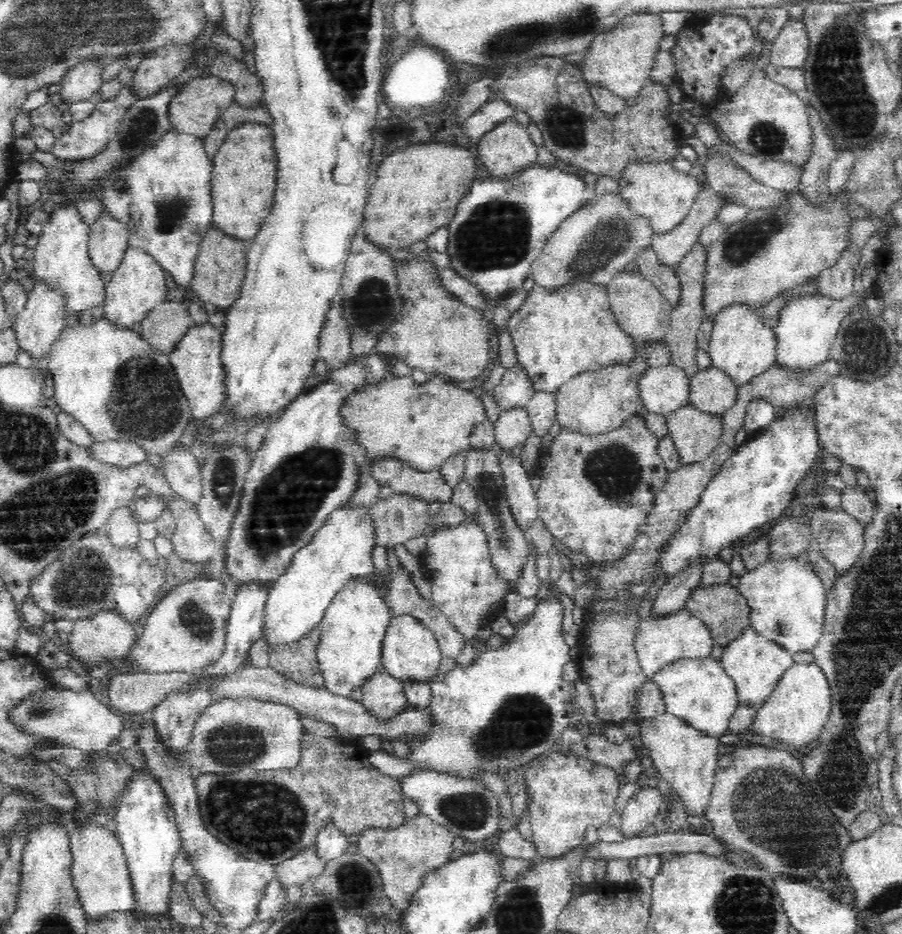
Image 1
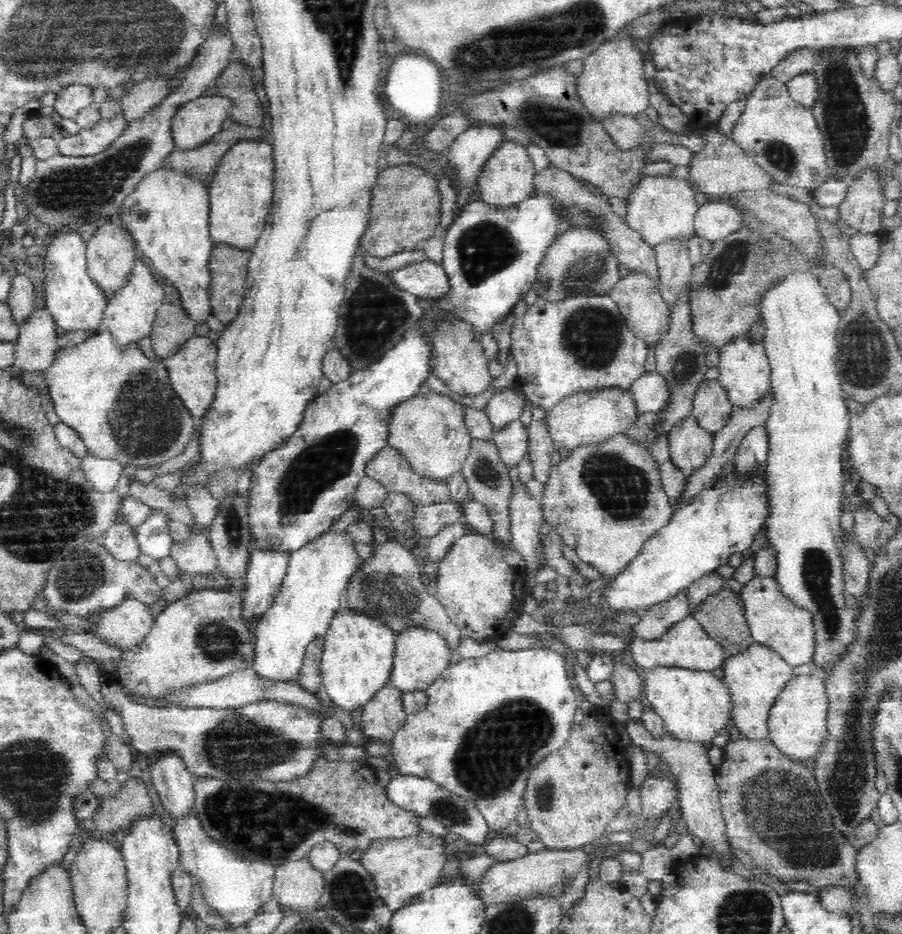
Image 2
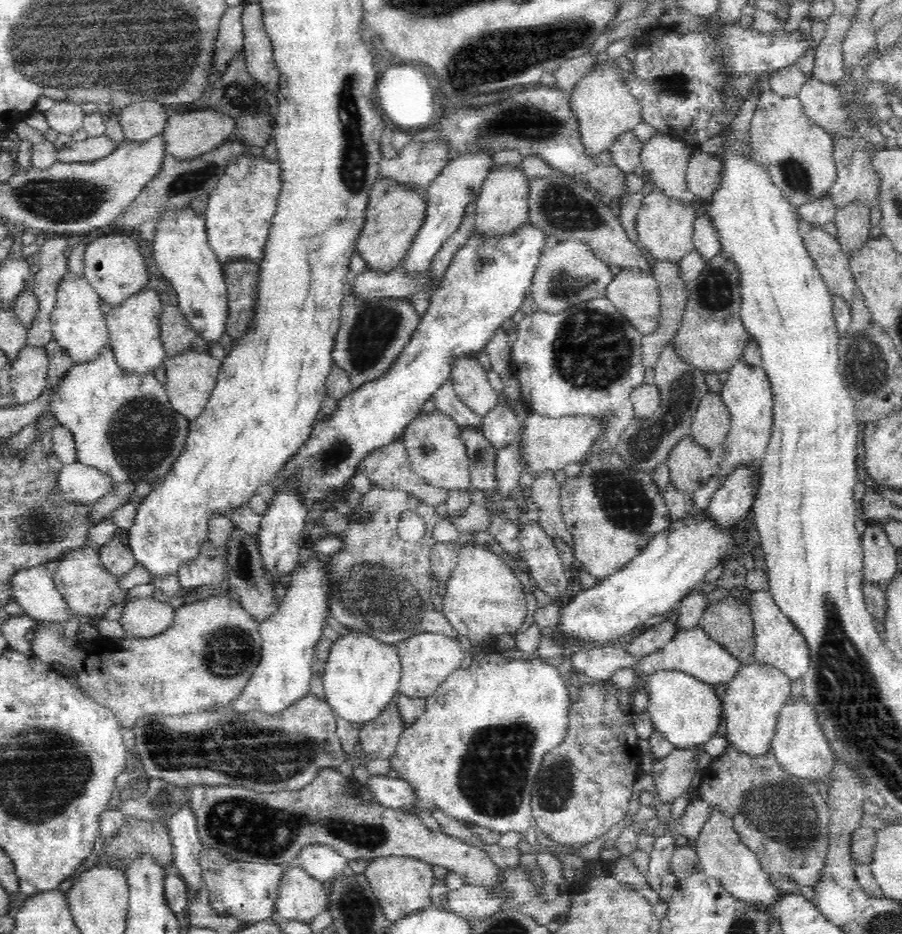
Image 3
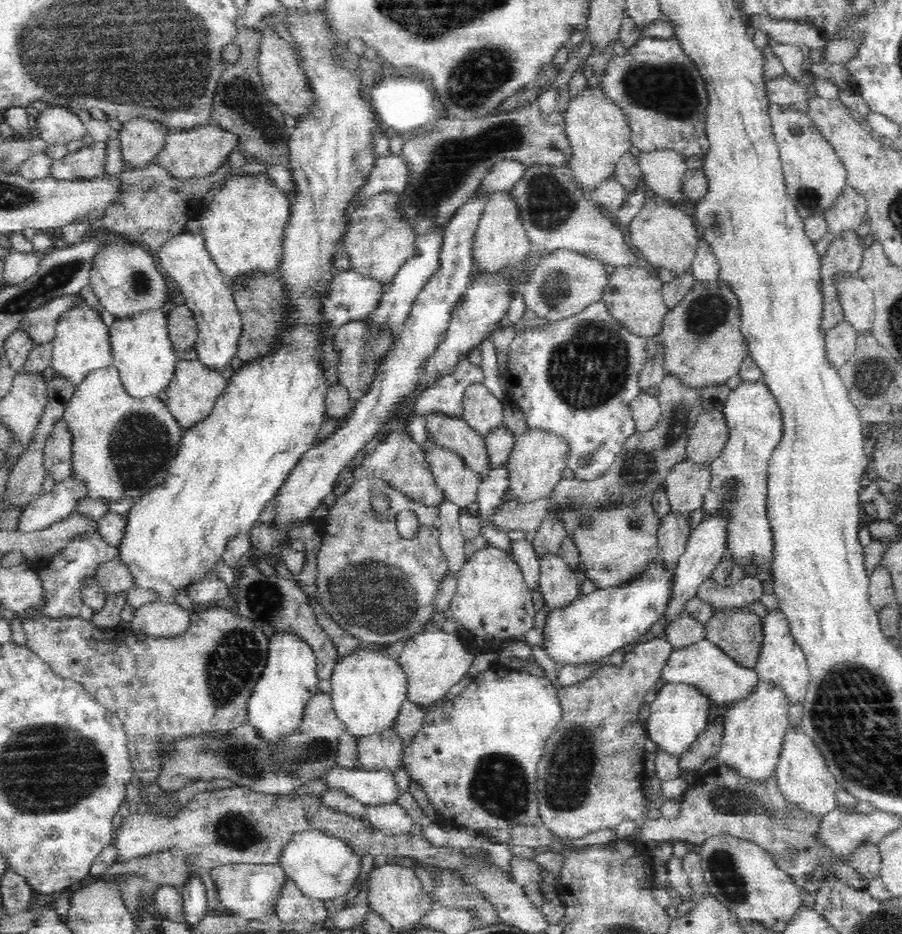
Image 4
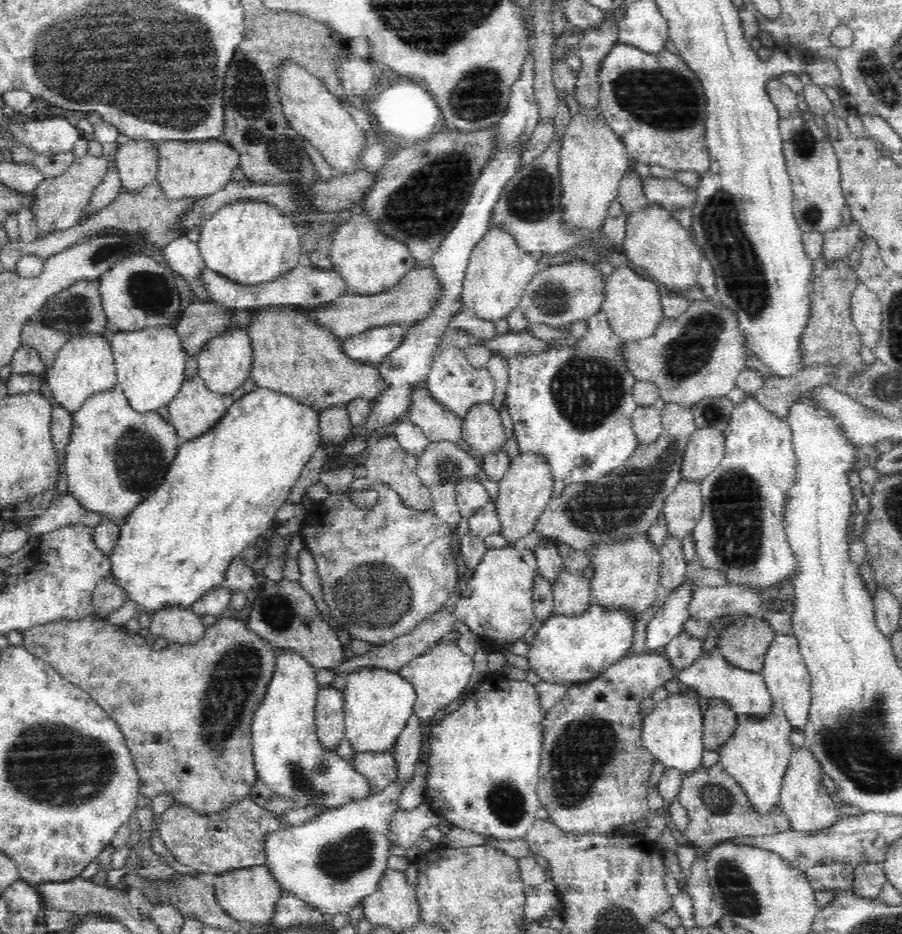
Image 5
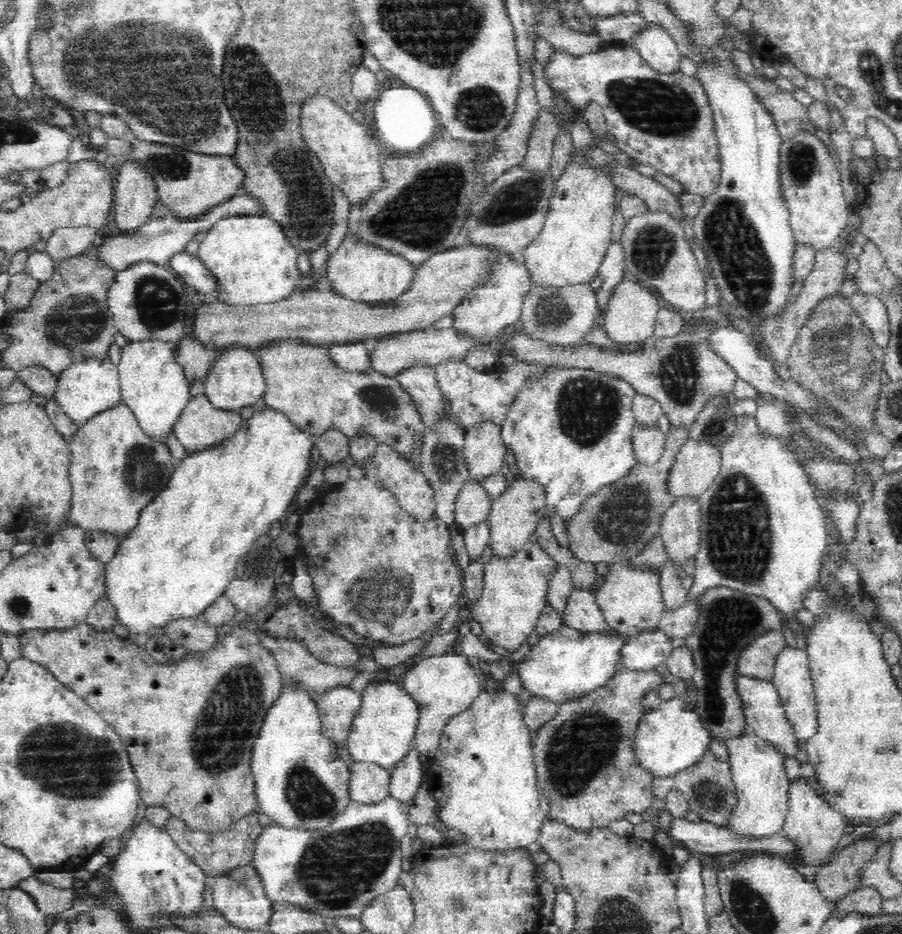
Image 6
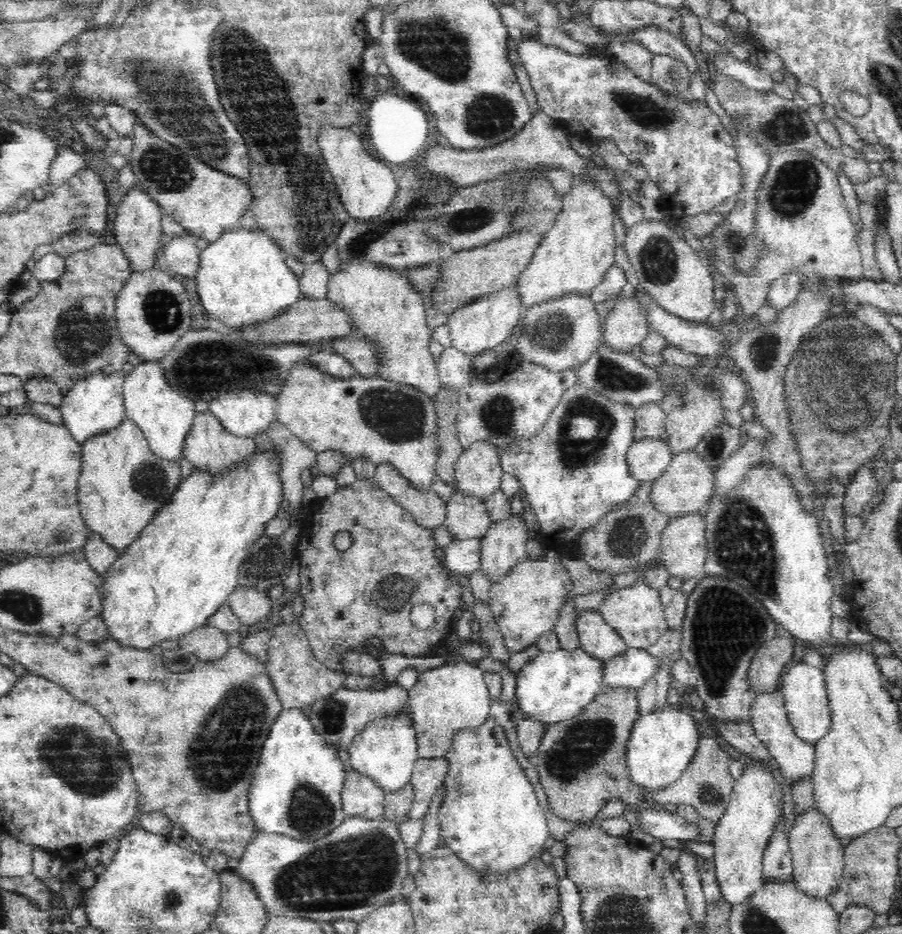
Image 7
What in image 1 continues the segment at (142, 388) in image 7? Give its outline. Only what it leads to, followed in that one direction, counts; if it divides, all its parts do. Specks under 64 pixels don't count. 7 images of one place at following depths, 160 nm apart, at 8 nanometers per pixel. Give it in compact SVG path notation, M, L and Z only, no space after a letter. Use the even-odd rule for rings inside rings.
M128 246L120 264L113 270L108 284L105 284L105 317L122 327L134 326L146 318L146 314L166 300L166 269L139 247Z

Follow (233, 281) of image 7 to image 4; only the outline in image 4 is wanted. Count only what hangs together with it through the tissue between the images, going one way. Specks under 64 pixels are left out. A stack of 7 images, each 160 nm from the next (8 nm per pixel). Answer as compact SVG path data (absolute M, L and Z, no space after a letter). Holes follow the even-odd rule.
M266 172L234 176L224 182L203 214L201 233L209 254L227 279L277 270L290 206L289 196Z

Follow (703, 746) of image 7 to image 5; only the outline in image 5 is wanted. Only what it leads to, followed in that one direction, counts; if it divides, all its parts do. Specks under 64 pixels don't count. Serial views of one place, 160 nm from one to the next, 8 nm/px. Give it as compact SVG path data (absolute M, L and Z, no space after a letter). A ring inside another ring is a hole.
M719 762L708 768L698 766L692 776L683 776L682 780L679 802L688 810L689 818L683 836L701 853L730 838L768 837L792 831L788 815L779 803L767 813L760 813L744 788Z

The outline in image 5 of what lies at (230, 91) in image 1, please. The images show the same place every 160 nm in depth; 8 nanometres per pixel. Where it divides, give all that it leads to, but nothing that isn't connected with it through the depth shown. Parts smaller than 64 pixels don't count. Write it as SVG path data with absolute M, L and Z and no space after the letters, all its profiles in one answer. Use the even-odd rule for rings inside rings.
M222 138L204 140L163 140L159 141L160 158L158 160L157 182L171 200L178 198L197 198L197 200L216 194L233 180L233 173L239 168L239 152Z

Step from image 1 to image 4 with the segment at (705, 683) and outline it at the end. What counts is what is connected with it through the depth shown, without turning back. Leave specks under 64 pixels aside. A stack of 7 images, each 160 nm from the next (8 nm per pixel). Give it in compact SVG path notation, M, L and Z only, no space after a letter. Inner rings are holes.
M661 682L657 686L656 700L650 704L651 716L648 720L647 735L655 742L656 746L679 756L690 748L690 745L706 730L708 725L708 717L710 716L709 698L701 694L692 684L688 685L684 682Z

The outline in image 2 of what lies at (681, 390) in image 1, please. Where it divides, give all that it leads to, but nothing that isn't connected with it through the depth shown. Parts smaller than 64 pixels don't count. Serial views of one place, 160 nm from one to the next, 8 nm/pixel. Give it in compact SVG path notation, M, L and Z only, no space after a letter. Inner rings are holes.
M660 372L642 373L630 386L638 411L641 413L660 413L671 401L671 386Z

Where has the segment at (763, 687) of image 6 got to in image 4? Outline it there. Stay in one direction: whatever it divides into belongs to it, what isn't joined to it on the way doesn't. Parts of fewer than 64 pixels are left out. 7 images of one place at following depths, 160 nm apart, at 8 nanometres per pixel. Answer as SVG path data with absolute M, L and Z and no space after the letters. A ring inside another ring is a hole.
M700 639L690 646L673 648L664 668L661 670L661 682L684 682L692 684L701 694L718 703L720 707L730 706L737 699L752 694L758 682L756 670L736 663L718 646L708 639Z

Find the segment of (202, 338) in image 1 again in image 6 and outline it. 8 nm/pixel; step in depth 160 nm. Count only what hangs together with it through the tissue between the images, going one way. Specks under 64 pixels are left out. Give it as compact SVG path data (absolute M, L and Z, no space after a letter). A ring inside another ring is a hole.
M205 394L202 396L190 395L188 402L185 403L175 420L174 433L186 452L192 454L194 451L216 446L216 443L228 438L240 426L242 420L239 411L220 409L220 407L214 406Z

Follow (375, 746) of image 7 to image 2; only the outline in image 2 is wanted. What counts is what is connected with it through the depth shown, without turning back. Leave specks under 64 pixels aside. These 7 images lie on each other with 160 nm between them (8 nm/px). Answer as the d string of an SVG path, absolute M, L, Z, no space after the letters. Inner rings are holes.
M344 606L336 611L323 636L320 670L323 690L332 702L351 713L389 684L396 635L384 621L364 611Z

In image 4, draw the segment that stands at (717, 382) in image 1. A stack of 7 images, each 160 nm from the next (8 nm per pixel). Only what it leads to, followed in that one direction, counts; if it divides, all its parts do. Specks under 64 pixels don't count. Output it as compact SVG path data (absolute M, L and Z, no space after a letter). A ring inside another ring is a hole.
M721 410L704 411L698 415L687 442L685 457L696 463L712 463L721 456L730 429Z

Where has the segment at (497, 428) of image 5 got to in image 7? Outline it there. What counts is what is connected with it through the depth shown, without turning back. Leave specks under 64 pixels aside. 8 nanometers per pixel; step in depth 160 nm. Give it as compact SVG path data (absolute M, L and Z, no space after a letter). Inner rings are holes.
M476 440L458 457L458 490L485 500L492 491L500 488L503 473L501 451L495 442Z

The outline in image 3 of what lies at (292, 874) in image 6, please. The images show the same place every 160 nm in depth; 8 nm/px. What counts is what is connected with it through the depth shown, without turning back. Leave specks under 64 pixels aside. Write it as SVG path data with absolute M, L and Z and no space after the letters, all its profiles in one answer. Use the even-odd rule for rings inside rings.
M326 845L304 846L298 859L300 867L322 882L331 881L348 871L348 860Z

